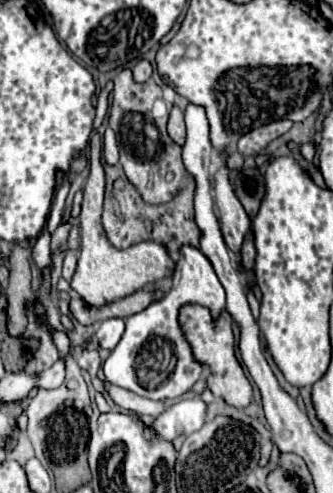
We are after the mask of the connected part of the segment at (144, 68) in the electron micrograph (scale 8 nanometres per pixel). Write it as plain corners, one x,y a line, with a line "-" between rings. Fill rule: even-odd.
141,60
133,66
133,80
135,82
147,82
149,76
151,76
151,64
147,60

